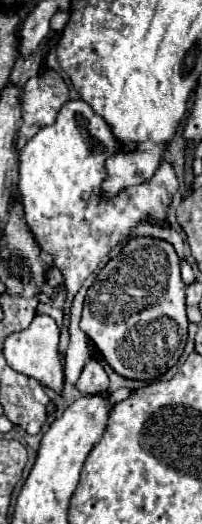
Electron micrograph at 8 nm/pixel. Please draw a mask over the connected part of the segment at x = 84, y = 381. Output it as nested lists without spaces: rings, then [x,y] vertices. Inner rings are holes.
[[[91,359],[85,367],[83,367],[83,373],[77,381],[77,389],[83,393],[83,395],[99,395],[103,391],[107,391],[109,387],[109,377],[105,373],[105,369],[101,367],[99,361]]]

